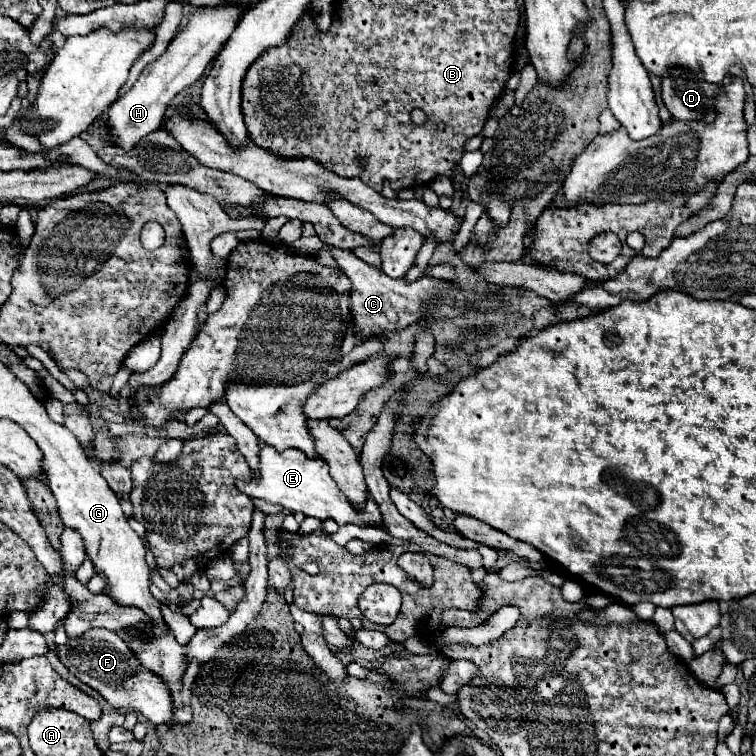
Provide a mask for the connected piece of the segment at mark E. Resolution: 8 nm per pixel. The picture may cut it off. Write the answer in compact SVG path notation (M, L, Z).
M260 442L258 460L260 460L258 476L252 474L250 480L236 482L238 490L248 494L250 498L262 498L266 502L280 504L282 508L288 508L290 512L302 512L306 516L314 516L320 520L334 518L338 524L352 522L358 526L368 526L368 524L382 526L382 512L376 506L376 502L370 498L366 502L366 510L356 512L352 508L352 504L348 502L348 498L344 498L344 494L340 494L334 478L328 472L328 464L324 460L308 458L302 450L296 450L296 448L278 452L274 446L264 444L264 442Z

